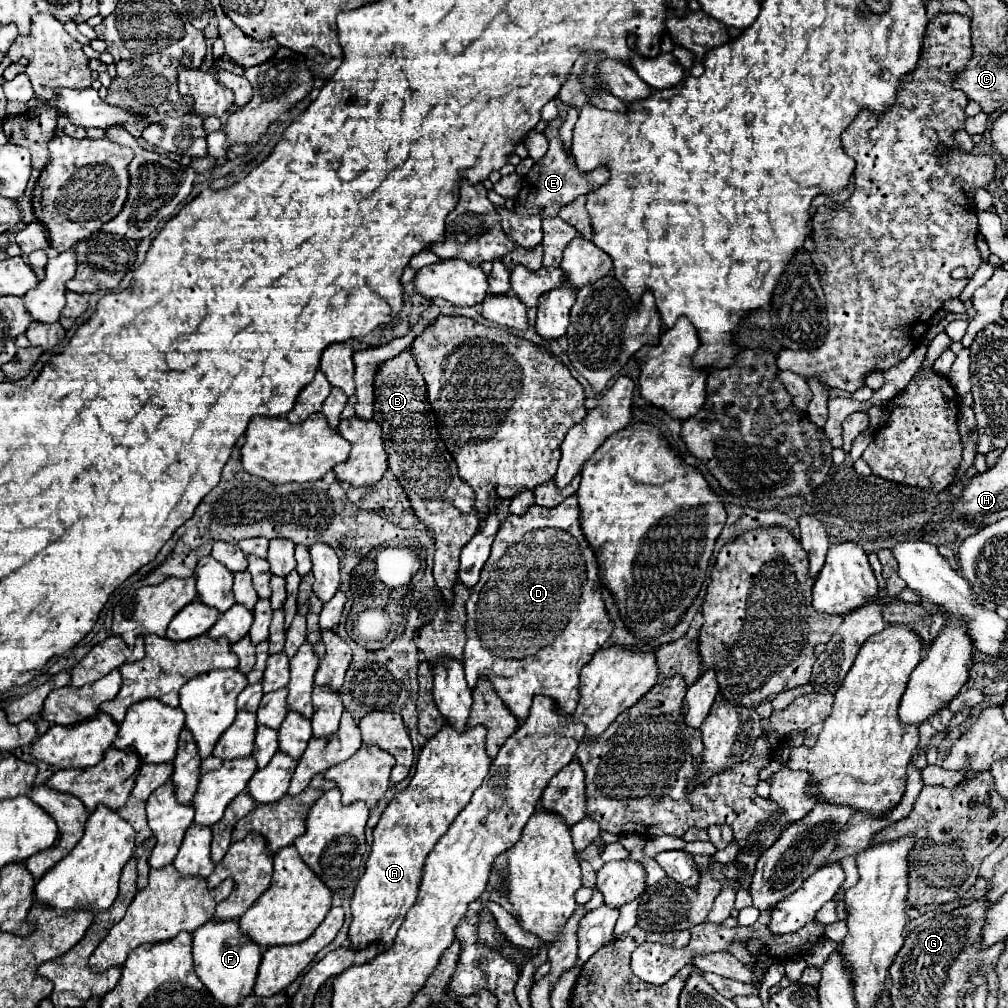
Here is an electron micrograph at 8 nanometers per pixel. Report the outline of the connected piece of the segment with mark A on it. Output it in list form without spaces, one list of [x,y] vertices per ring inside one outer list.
[[[445,724],[423,746],[409,786],[399,792],[381,814],[381,820],[373,830],[373,846],[365,874],[351,900],[353,922],[349,926],[349,942],[353,950],[363,950],[371,944],[379,944],[381,950],[387,950],[395,940],[407,910],[417,900],[423,860],[489,772],[491,760],[485,752],[485,736],[487,730],[483,726],[467,728],[459,734]]]

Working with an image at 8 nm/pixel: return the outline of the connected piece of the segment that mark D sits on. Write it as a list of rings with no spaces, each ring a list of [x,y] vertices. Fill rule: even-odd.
[[[569,496],[567,500],[563,500],[563,504],[559,504],[553,510],[541,508],[541,506],[531,506],[523,516],[515,516],[509,514],[509,518],[503,522],[501,530],[495,536],[493,548],[491,548],[491,556],[481,572],[479,582],[475,584],[475,588],[471,588],[471,598],[467,600],[467,624],[465,624],[465,632],[467,632],[467,644],[465,644],[465,658],[463,658],[463,668],[465,668],[465,678],[471,690],[475,690],[477,680],[479,678],[487,678],[493,686],[493,690],[499,694],[499,698],[503,700],[503,704],[507,704],[507,710],[517,718],[517,722],[521,724],[527,716],[529,716],[529,708],[533,702],[533,696],[541,694],[547,696],[555,702],[555,708],[559,706],[559,714],[561,716],[569,716],[575,712],[575,706],[579,702],[579,672],[581,668],[587,664],[587,660],[591,660],[591,656],[603,648],[603,644],[609,640],[611,632],[613,632],[613,622],[609,618],[609,614],[605,612],[605,604],[601,600],[601,582],[599,582],[599,566],[595,560],[593,550],[589,548],[581,528],[579,528],[579,508],[577,508],[577,496]]]

